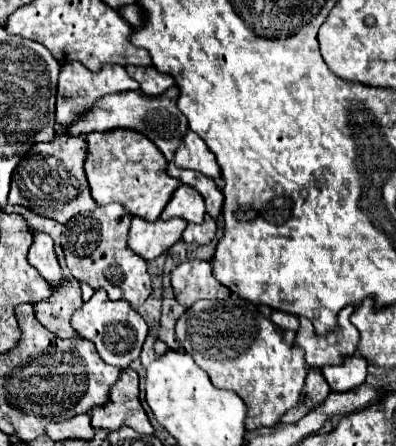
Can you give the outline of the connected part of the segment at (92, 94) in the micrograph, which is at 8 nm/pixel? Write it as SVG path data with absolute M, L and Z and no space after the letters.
M68 62L62 64L60 68L60 78L58 78L58 98L56 98L56 122L64 128L72 122L72 114L80 114L88 110L96 100L100 100L106 94L114 92L126 92L126 90L138 90L140 86L136 80L132 80L126 70L118 64L104 64L100 72L90 72L78 62Z

